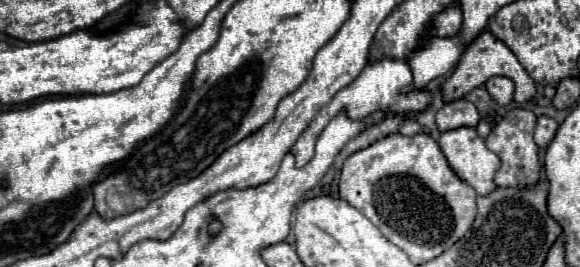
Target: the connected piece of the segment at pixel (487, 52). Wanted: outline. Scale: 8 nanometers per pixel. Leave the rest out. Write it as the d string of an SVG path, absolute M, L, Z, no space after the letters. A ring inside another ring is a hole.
M482 31L474 41L472 45L466 49L466 53L460 57L460 63L456 67L456 71L442 83L440 91L442 91L442 97L446 103L450 101L456 101L456 99L462 99L468 91L472 91L474 87L486 83L490 77L494 75L504 75L504 77L510 77L514 83L516 83L516 101L518 103L524 103L528 99L534 97L536 93L536 87L534 87L534 81L530 79L530 75L526 73L526 69L518 63L518 59L514 57L514 53L500 41L496 39L490 31Z

